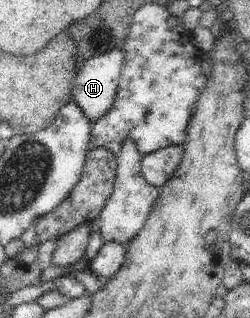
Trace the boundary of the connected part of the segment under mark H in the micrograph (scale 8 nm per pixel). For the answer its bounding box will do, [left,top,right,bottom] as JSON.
[72,49,123,124]

